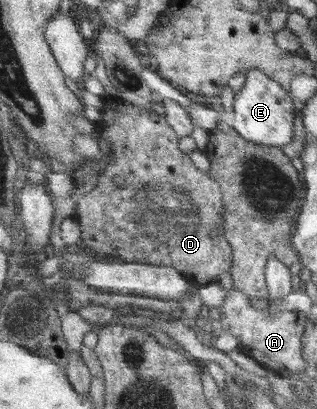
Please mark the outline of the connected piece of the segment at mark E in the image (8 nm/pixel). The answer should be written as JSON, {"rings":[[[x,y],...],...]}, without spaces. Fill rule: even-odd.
{"rings":[[[248,70],[245,76],[244,87],[234,93],[234,121],[231,126],[248,141],[281,148],[293,140],[293,111],[296,110],[293,106],[294,98],[262,70]]]}

